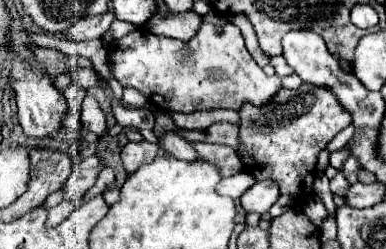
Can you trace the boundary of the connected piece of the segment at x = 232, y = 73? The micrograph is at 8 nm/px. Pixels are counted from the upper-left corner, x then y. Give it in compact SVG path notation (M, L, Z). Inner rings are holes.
M202 22L194 38L188 40L190 56L180 62L184 42L166 36L154 36L146 30L134 30L118 42L110 44L110 68L120 84L136 88L158 108L172 112L196 112L210 108L242 110L244 104L266 106L282 88L280 76L266 76L244 46L244 36L234 24L218 26Z

